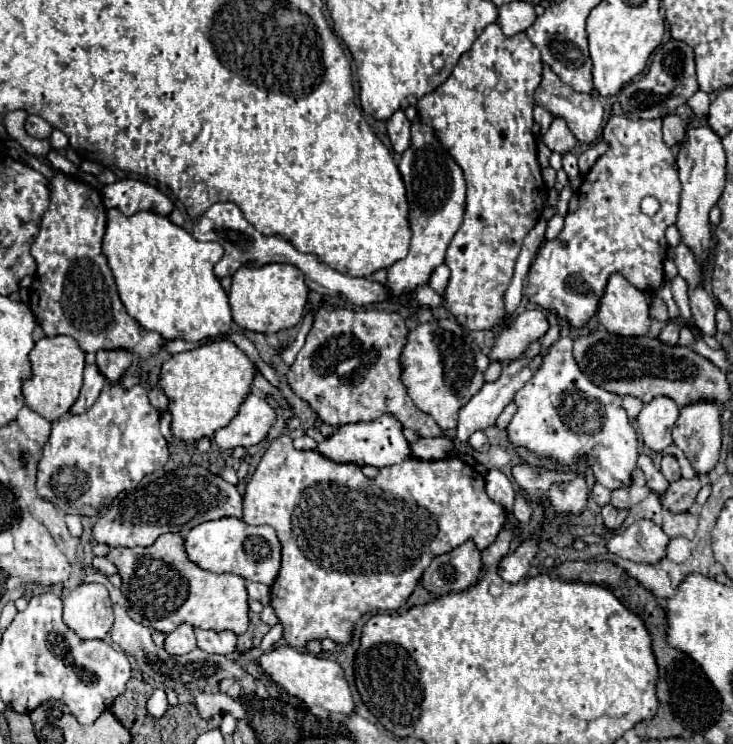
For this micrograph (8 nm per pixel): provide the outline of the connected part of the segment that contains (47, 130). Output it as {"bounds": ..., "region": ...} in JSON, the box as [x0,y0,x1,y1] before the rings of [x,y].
{"bounds":[25,115,53,139],"region":[[[29,115],[25,121],[25,131],[37,139],[49,139],[53,127],[45,119],[41,119],[39,115]]]}

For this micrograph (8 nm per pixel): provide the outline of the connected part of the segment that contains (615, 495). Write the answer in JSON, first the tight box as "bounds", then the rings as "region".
{"bounds":[611,487,629,509],"region":[[[619,487],[611,491],[611,505],[617,509],[629,507],[629,487]]]}

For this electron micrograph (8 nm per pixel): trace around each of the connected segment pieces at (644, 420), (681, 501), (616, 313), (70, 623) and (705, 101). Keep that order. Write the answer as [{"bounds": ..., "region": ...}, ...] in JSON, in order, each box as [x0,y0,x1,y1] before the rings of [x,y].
[{"bounds":[637,397,679,453],"region":[[[655,397],[651,403],[643,405],[637,417],[643,445],[655,453],[669,447],[673,443],[671,429],[677,421],[677,415],[679,415],[679,407],[669,397]]]},{"bounds":[659,477,703,513],"region":[[[699,477],[693,479],[679,479],[679,481],[671,481],[667,491],[663,495],[659,495],[663,509],[671,511],[671,513],[685,513],[693,503],[695,503],[695,495],[701,491],[703,481]]]},{"bounds":[597,273,651,337],"region":[[[613,273],[599,301],[597,319],[607,331],[623,337],[647,335],[651,325],[649,303],[643,291],[635,289],[623,275]]]},{"bounds":[63,583,113,639],"region":[[[103,583],[75,587],[63,599],[63,621],[81,639],[103,639],[113,625],[113,607]]]},{"bounds":[687,91,709,115],"region":[[[697,91],[697,93],[687,101],[687,105],[689,105],[695,113],[707,115],[707,111],[709,111],[709,95],[703,93],[703,91]]]}]

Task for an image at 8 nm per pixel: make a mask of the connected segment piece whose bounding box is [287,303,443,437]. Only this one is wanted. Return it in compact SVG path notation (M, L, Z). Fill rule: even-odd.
M325 303L315 311L307 341L287 373L289 385L329 425L367 423L383 413L391 413L417 435L439 437L443 435L439 425L415 407L401 381L403 367L399 365L399 357L403 345L407 345L407 333L409 329L399 313L377 309L353 311Z

